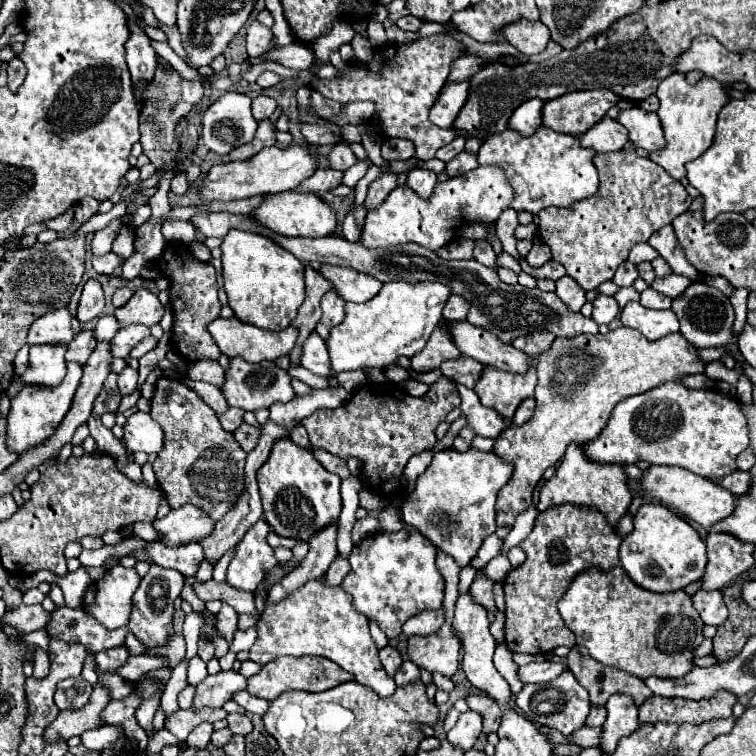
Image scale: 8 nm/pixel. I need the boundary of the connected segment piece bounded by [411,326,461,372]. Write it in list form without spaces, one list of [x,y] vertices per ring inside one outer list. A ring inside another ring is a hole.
[[[439,326],[427,340],[425,348],[411,358],[411,368],[413,368],[413,372],[429,372],[429,370],[439,368],[441,362],[455,358],[459,354],[461,352],[455,348],[447,330],[443,326]]]

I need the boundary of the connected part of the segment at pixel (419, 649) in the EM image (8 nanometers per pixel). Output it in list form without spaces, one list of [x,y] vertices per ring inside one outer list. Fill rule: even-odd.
[[[445,618],[443,626],[435,634],[411,636],[407,650],[411,662],[429,672],[439,672],[451,678],[459,668],[461,642],[455,636],[449,618]]]

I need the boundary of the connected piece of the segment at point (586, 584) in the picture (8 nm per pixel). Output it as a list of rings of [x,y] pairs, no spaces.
[[[615,566],[607,572],[601,568],[587,568],[575,576],[565,594],[559,600],[559,614],[565,620],[565,626],[575,634],[577,645],[584,646],[589,654],[601,664],[611,664],[623,668],[625,672],[645,680],[647,676],[659,678],[679,678],[693,668],[693,648],[703,642],[703,620],[691,604],[691,596],[683,590],[657,594],[639,588],[621,566]]]

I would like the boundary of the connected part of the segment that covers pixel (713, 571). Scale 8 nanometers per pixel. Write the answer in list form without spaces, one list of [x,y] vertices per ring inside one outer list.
[[[709,532],[707,538],[707,570],[703,590],[721,590],[735,582],[745,570],[749,570],[753,560],[755,544],[743,542],[727,532]]]

